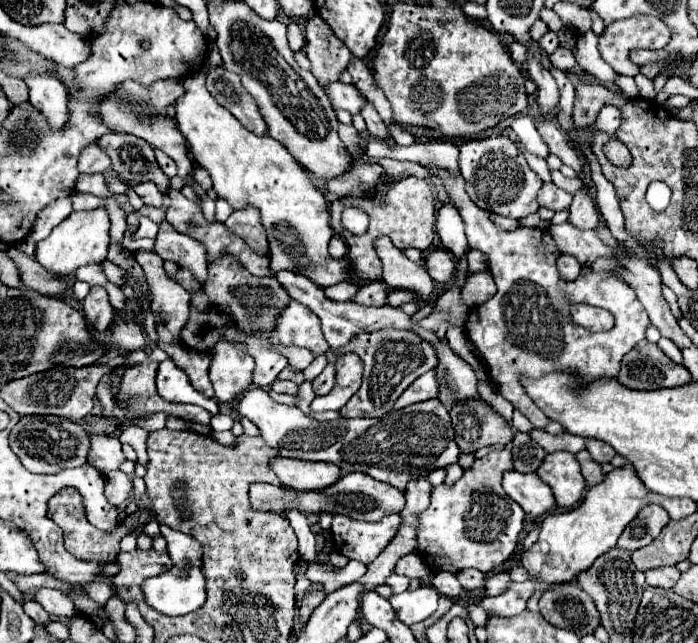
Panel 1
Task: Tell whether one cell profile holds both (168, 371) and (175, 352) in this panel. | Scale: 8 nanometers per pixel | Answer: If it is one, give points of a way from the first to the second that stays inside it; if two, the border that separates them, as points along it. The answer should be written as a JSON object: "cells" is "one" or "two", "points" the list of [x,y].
{"cells":"two","points":[[169,359],[173,360],[181,370],[187,373],[191,384],[199,392],[202,392],[209,398],[214,398]]}

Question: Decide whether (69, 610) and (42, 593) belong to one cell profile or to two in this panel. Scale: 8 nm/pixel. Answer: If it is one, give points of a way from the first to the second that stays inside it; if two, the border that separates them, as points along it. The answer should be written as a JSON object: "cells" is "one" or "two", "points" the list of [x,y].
{"cells":"one","points":[[56,599]]}

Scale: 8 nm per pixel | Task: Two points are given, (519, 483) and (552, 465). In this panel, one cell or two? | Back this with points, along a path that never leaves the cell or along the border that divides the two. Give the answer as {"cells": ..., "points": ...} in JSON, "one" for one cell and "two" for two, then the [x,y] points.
{"cells":"two","points":[[536,472],[539,475],[539,478],[541,478],[543,482],[546,482],[551,487],[551,490],[553,491],[555,497],[556,508]]}

